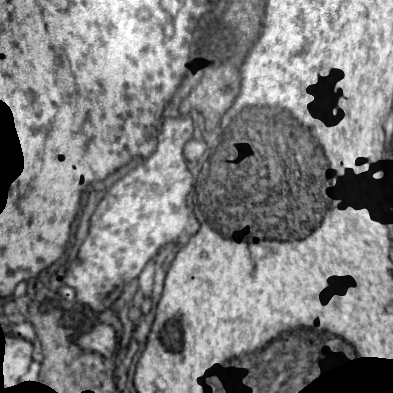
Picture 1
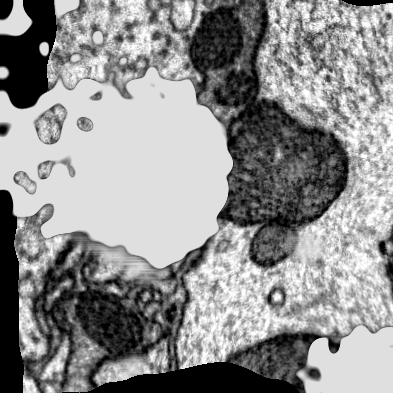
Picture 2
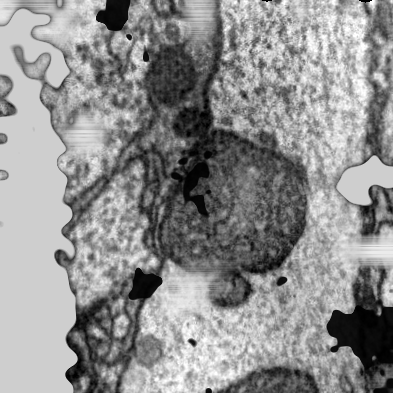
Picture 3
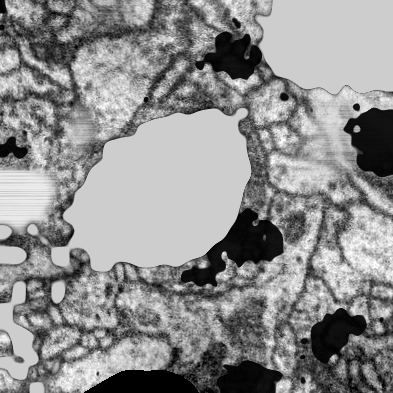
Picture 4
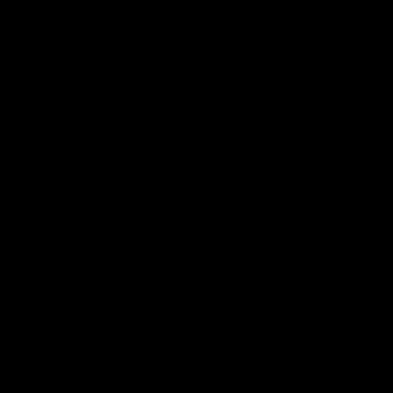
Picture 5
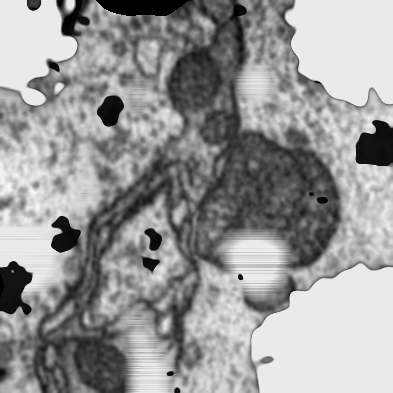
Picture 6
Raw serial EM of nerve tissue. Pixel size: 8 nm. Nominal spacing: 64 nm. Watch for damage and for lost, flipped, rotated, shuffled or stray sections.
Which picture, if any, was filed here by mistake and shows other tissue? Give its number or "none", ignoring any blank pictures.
4

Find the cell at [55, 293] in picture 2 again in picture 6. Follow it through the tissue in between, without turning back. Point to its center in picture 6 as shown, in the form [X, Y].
[51, 356]

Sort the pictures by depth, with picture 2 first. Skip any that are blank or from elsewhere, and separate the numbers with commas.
2, 6, 3, 1

